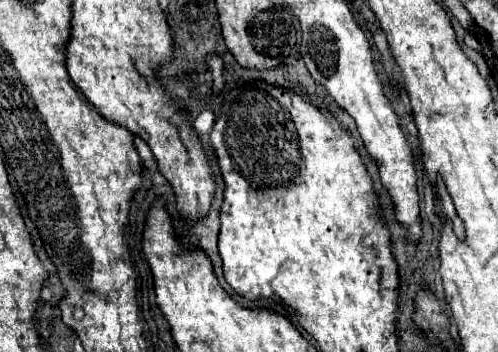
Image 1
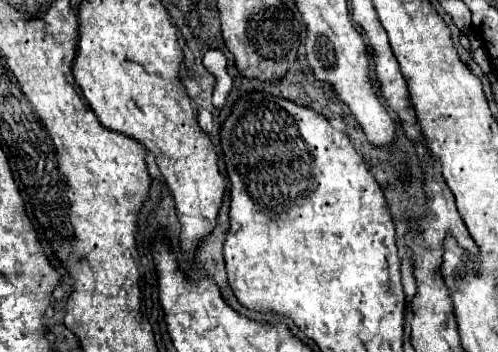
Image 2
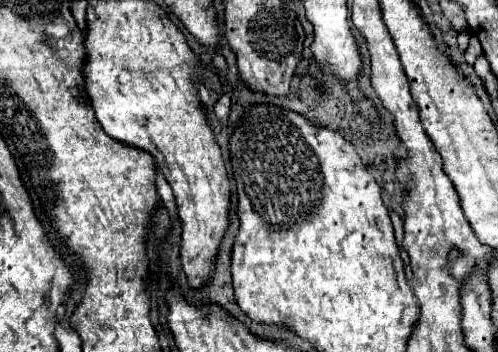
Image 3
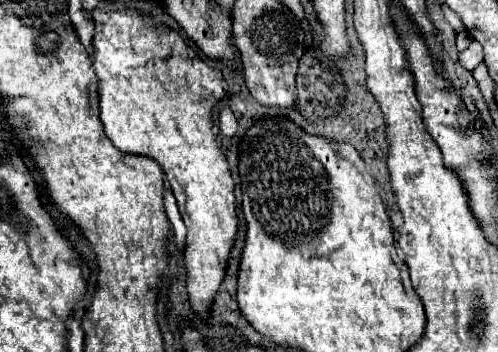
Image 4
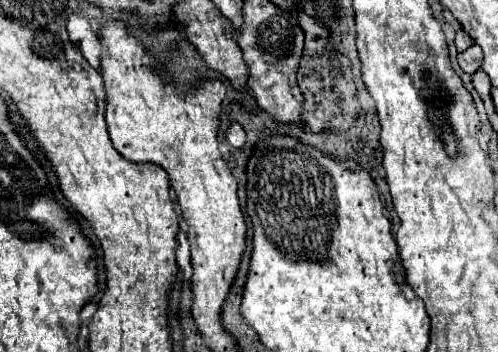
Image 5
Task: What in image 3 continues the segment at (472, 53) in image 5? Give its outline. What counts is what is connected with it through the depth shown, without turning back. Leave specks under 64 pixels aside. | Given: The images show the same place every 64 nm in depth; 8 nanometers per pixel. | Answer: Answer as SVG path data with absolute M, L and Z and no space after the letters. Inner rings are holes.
M470 34L470 46L468 46L468 50L464 52L464 58L466 58L466 62L474 64L474 60L480 56L480 52L482 52L480 40L478 40L474 34Z

